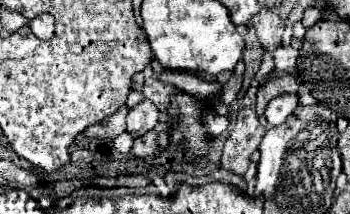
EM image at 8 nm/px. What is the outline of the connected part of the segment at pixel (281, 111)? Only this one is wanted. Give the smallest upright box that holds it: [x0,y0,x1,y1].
[265,94,297,124]

